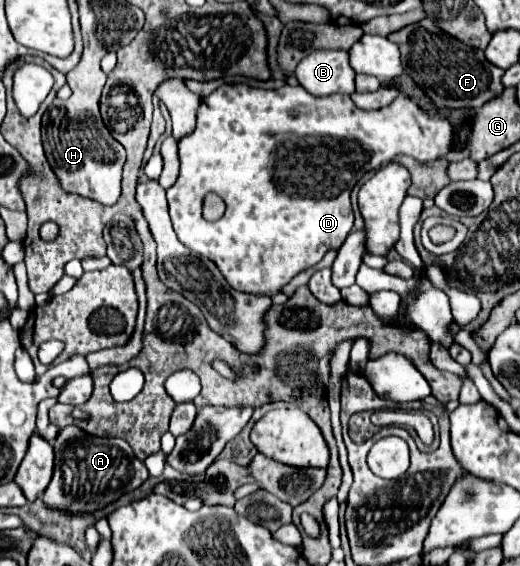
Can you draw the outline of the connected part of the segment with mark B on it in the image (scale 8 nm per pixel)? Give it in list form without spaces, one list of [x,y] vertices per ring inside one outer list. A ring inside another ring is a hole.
[[[318,50],[310,52],[296,68],[298,82],[314,96],[326,94],[352,94],[356,90],[356,72],[350,68],[346,50]]]

